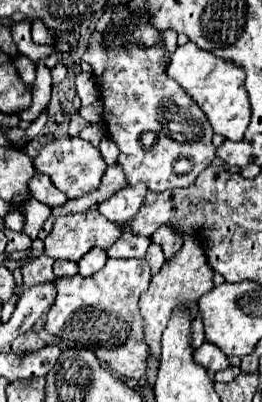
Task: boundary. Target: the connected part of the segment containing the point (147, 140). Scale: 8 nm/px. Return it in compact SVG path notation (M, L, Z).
M93 33L89 39L89 47L83 55L83 61L87 61L93 67L95 81L99 85L101 101L103 101L103 121L109 127L109 137L119 145L119 165L125 171L129 187L115 193L109 201L99 205L99 213L105 215L113 223L129 223L137 211L139 205L145 199L145 189L151 191L165 191L175 187L189 187L195 183L197 175L215 159L215 147L211 143L213 129L209 127L209 121L205 119L205 113L197 107L197 103L189 101L189 95L165 75L167 71L167 59L163 57L161 45L143 49L137 45L127 45L119 49L107 49L101 45L101 35Z

